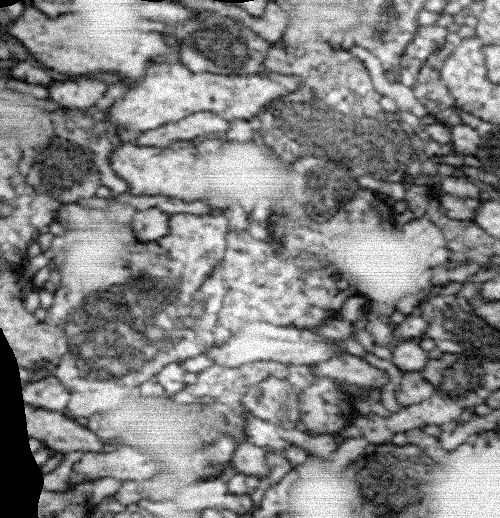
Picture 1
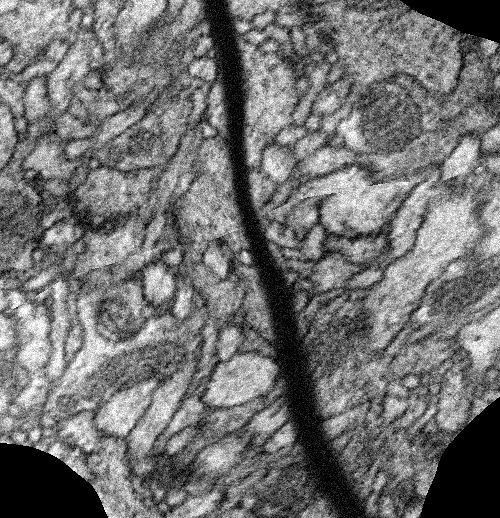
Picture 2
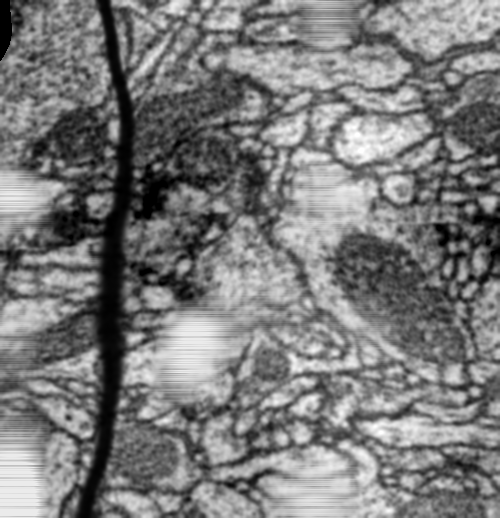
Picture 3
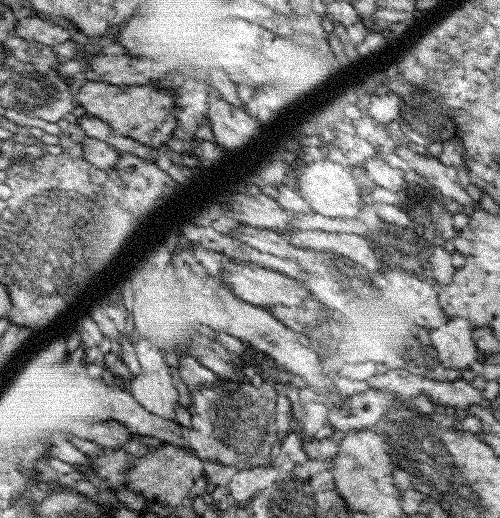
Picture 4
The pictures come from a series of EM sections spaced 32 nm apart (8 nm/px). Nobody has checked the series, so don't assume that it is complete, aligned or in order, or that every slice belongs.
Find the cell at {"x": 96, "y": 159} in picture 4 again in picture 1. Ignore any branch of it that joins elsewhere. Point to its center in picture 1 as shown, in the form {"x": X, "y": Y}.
{"x": 148, "y": 224}

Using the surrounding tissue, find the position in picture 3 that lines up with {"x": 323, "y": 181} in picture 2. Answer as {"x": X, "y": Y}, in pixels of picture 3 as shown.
{"x": 405, "y": 145}

